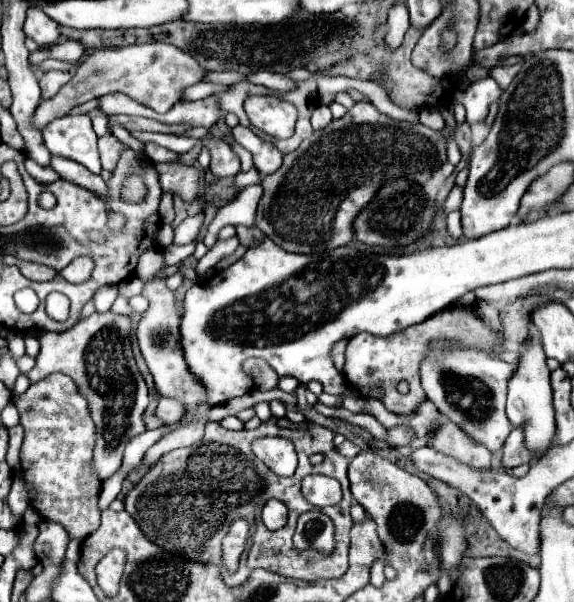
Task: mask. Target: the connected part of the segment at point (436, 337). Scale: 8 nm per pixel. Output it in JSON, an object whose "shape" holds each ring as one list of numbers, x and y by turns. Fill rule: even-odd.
{"shape":[[530,295,530,297,524,297,524,299,516,299,514,303,506,303,498,309,500,313,500,321,502,321,502,331,496,331,494,327,486,325,484,321,484,315,476,309,476,307,448,307,432,317,428,317,424,323,418,323,418,325,412,325,404,331,398,331,396,335,388,335,388,337,376,337,376,335,370,335,370,333,358,333,356,337,352,337,348,341,348,347,346,347,346,363,344,363,344,377,346,381,356,389,356,391,374,391,374,389,380,389,380,395,378,399,386,405,388,411,396,413,396,415,412,415,416,413,418,405,422,405,426,401,426,395,424,395,424,389,420,385,420,363,424,361,424,357,428,357,430,353,430,343,432,341,458,341,462,347,470,347,470,349,478,349,478,351,484,351,484,353,490,353,490,355,496,355,500,351,506,349,508,343,526,343,528,339,528,325,530,325,530,317,532,317,532,311,546,305,548,301,554,301,554,299,548,299,548,297,542,297,542,295],[400,381,406,381,408,383,408,393,400,393,396,387]]}

